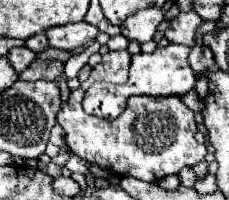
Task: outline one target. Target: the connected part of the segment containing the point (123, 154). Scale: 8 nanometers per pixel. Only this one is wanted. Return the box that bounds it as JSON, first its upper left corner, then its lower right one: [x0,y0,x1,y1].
[57,50,207,182]

